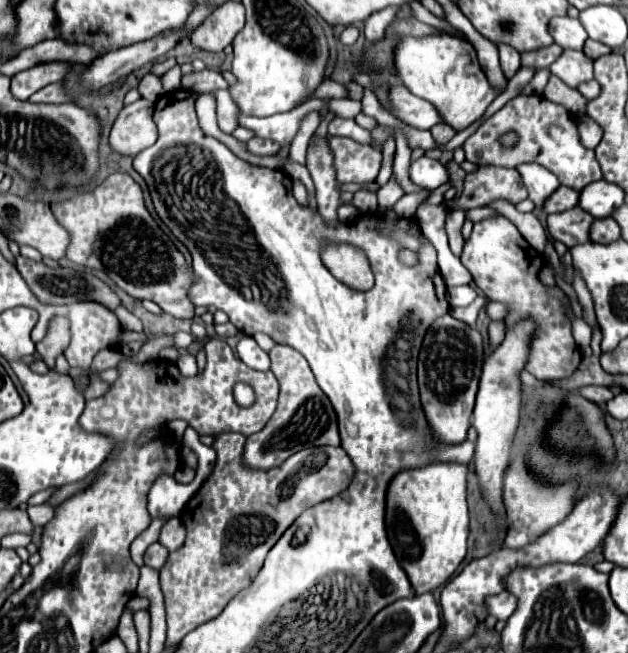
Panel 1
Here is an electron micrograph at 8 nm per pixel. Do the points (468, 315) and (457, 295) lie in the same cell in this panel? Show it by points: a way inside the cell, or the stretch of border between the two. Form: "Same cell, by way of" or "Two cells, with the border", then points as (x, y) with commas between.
Two cells, with the border (450, 308), (468, 307), (478, 297), (477, 290)

